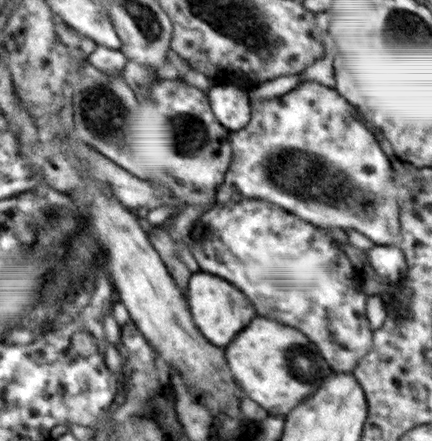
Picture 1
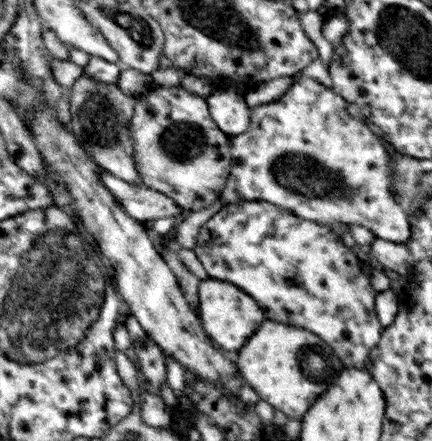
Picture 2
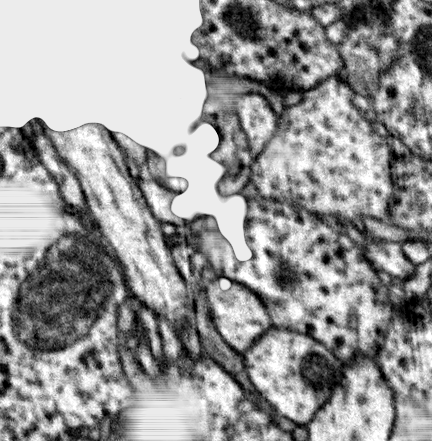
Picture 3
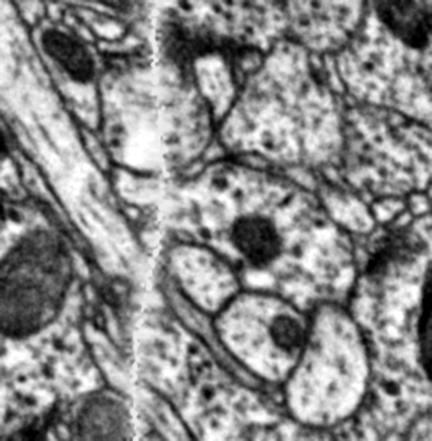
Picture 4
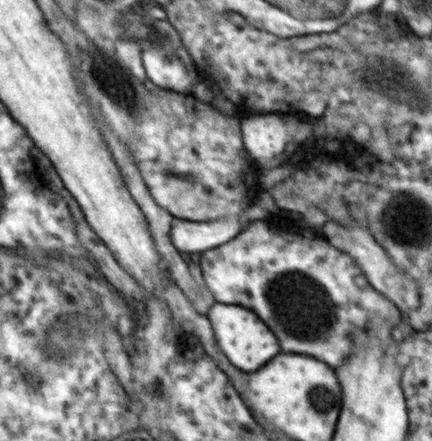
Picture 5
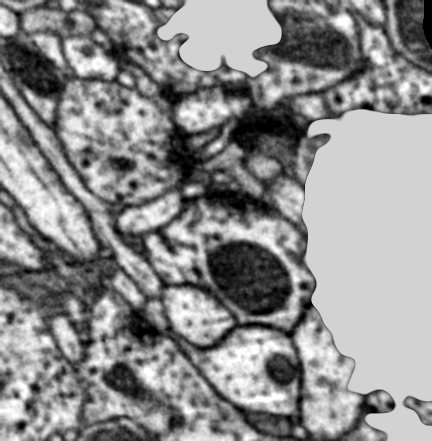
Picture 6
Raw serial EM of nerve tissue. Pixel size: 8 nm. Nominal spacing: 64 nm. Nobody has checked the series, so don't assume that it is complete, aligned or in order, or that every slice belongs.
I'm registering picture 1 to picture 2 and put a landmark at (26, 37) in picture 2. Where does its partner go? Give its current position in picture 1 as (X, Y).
(33, 19)

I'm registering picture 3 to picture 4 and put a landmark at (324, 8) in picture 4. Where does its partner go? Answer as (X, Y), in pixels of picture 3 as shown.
(368, 49)

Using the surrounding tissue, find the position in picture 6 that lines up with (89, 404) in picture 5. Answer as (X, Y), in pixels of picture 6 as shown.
(52, 400)

